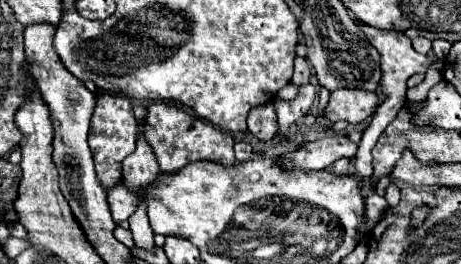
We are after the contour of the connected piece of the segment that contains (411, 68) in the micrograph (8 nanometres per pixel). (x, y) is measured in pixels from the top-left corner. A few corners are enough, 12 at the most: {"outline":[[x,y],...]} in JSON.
{"outline":[[357,27],[381,55],[383,101],[363,133],[355,175],[369,181],[371,149],[405,105],[405,81],[429,57],[403,31]]}

